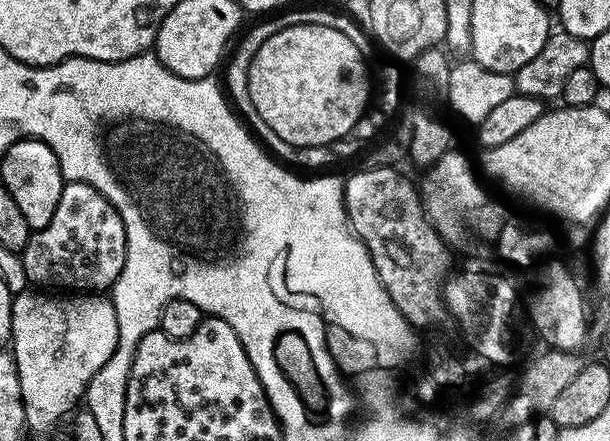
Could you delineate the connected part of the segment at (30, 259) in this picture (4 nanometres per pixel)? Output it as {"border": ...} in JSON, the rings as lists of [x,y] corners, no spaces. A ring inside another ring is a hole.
{"border":[[[70,181],[65,184],[62,195],[58,199],[58,207],[54,207],[54,219],[50,219],[46,228],[33,232],[31,239],[28,240],[24,248],[22,260],[24,260],[24,273],[33,281],[29,281],[33,286],[43,287],[48,291],[108,291],[118,279],[118,275],[122,275],[122,267],[126,263],[126,227],[122,223],[118,211],[97,189],[90,187],[85,181]]]}

